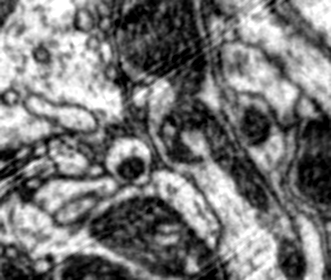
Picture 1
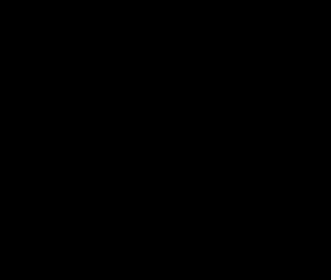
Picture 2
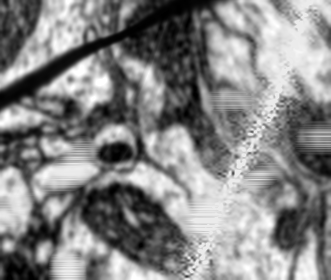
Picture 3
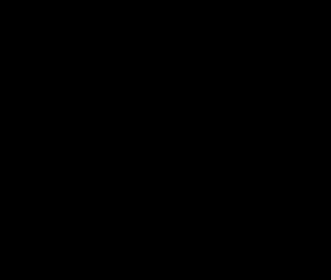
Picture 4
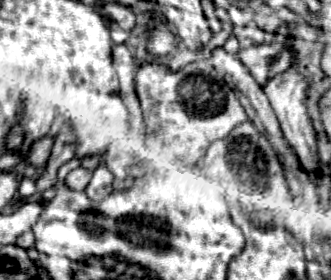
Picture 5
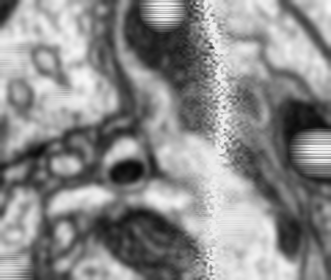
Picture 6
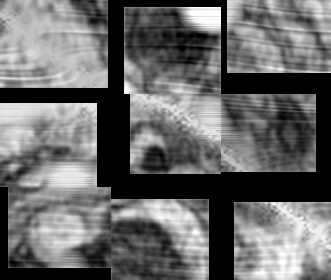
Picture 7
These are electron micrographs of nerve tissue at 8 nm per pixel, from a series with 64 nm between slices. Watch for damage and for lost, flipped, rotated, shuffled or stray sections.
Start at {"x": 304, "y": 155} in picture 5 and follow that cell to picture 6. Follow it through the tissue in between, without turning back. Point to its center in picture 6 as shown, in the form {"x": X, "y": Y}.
{"x": 237, "y": 58}

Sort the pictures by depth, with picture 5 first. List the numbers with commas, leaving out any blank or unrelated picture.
5, 7, 1, 3, 6

